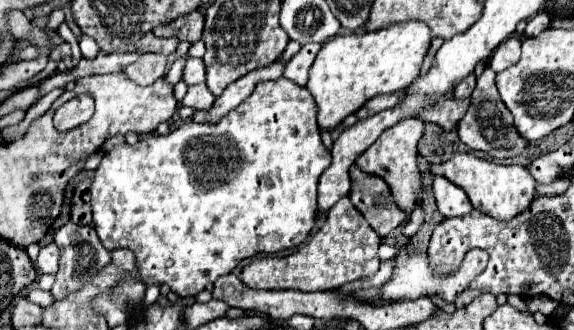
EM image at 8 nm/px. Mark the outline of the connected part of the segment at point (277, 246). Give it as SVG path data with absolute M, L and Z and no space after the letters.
M269 80L257 84L255 92L227 116L223 116L215 124L197 124L193 120L183 122L177 130L169 132L167 136L143 136L137 146L115 146L107 152L95 170L95 178L91 184L91 206L93 206L93 226L97 236L101 238L103 246L111 252L117 248L127 248L137 256L139 274L145 284L169 284L171 292L177 296L197 296L205 290L207 282L215 282L219 276L233 272L241 260L253 258L255 254L277 254L289 248L299 246L307 234L311 232L317 216L317 182L325 168L331 164L331 154L325 150L319 134L319 124L315 120L315 104L313 96L307 88L293 84L291 80Z

